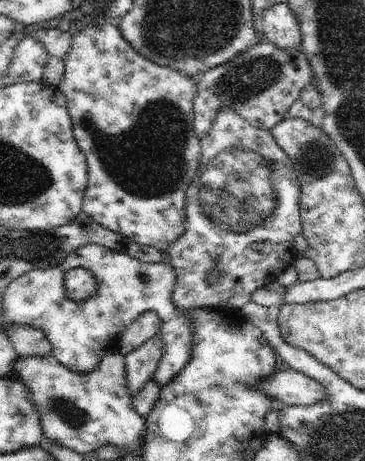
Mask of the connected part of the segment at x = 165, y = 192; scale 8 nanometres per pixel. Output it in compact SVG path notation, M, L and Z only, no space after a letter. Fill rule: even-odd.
M98 21L88 25L77 35L72 37L72 46L65 58L63 79L57 86L66 97L67 111L72 119L73 135L79 149L86 157L88 167L88 182L83 198L82 210L90 215L99 225L112 232L120 233L125 238L142 246L155 246L162 252L167 252L186 230L186 191L193 178L198 174L202 149L200 139L193 129L193 98L196 94L196 79L184 76L171 68L154 64L139 55L119 33L114 22Z

